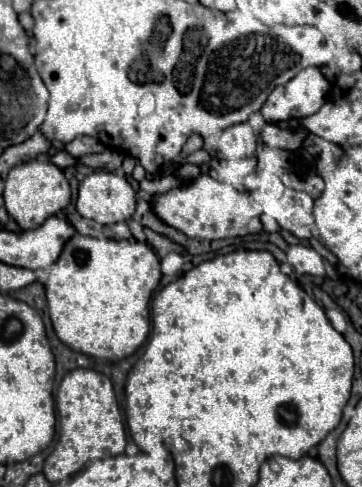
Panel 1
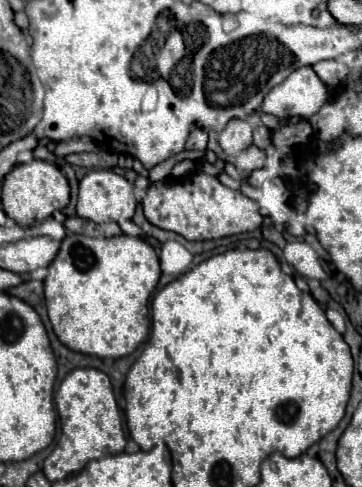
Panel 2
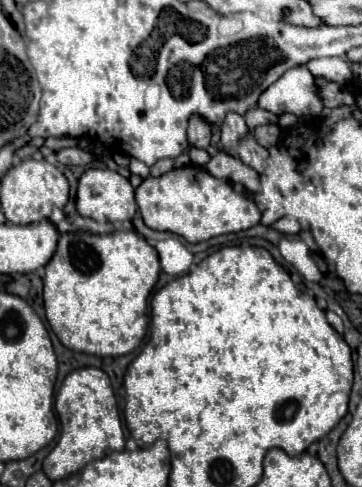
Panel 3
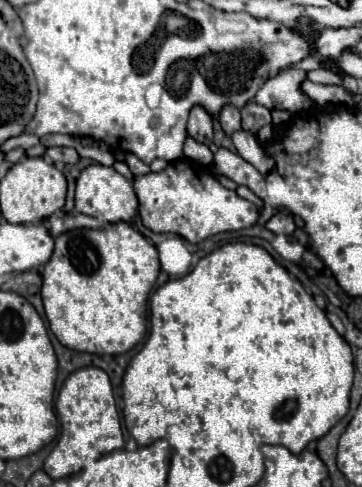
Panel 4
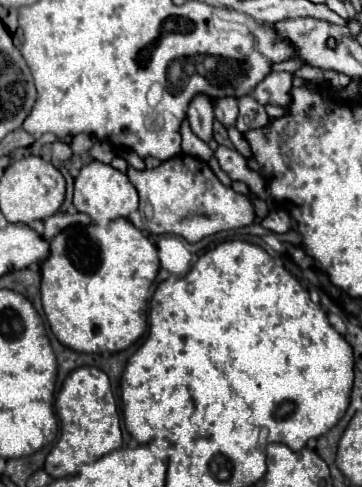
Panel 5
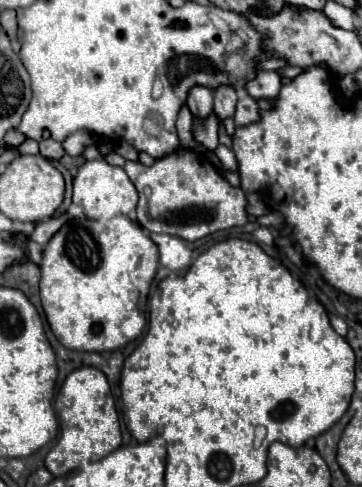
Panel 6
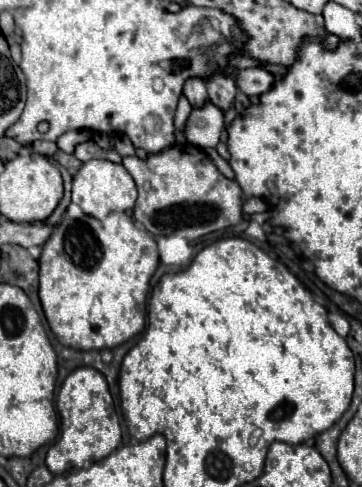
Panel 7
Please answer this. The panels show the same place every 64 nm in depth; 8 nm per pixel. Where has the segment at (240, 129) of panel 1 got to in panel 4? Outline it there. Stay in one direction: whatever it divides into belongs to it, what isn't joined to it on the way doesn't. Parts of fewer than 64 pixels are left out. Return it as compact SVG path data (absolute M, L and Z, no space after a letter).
M232 104L224 106L220 110L220 114L218 114L218 122L222 124L224 132L230 136L234 130L240 130L240 110L236 106L232 106Z

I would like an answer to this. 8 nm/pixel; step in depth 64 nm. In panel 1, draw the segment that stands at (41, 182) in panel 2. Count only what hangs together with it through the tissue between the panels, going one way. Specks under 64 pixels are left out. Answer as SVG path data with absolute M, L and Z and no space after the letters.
M30 160L24 164L18 164L10 170L4 182L4 206L10 214L10 218L22 228L38 228L46 218L54 216L56 212L64 210L70 202L70 184L64 178L62 170L54 166L52 162L44 160Z

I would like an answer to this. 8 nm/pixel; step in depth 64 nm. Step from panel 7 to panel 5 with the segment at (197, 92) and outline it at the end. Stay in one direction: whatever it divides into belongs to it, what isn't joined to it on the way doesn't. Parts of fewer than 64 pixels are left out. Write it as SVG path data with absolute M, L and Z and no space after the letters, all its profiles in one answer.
M196 94L188 106L188 122L192 132L208 142L212 138L212 122L214 122L214 106L208 94Z

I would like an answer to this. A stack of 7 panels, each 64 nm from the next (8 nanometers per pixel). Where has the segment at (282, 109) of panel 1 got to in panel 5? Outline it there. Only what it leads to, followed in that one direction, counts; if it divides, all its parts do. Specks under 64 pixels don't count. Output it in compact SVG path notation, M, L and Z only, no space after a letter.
M270 72L254 90L252 90L252 96L260 102L260 104L276 104L276 106L288 106L288 102L290 102L290 96L288 96L288 92L290 92L290 88L292 88L292 74L290 72Z

